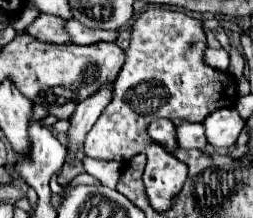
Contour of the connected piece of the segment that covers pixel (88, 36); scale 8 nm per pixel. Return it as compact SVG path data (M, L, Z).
M65 20L63 28L75 44L95 44L95 42L103 42L103 40L109 42L117 38L117 32L113 30L89 30L81 22L75 22L75 20Z

